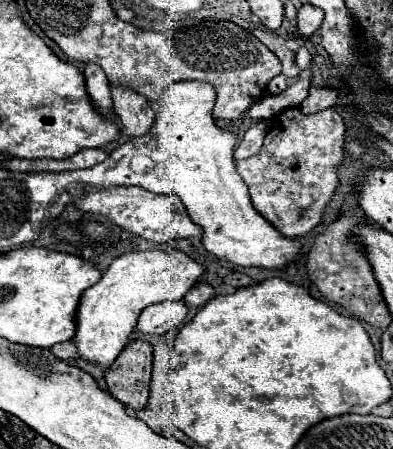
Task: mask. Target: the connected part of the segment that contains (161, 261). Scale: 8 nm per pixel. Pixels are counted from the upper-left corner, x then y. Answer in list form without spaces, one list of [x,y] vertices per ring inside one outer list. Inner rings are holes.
[[[151,250],[117,256],[101,280],[81,294],[75,314],[75,336],[71,338],[77,346],[77,356],[87,364],[107,370],[133,334],[141,310],[165,300],[183,300],[201,274],[203,266],[179,250],[169,254]]]

